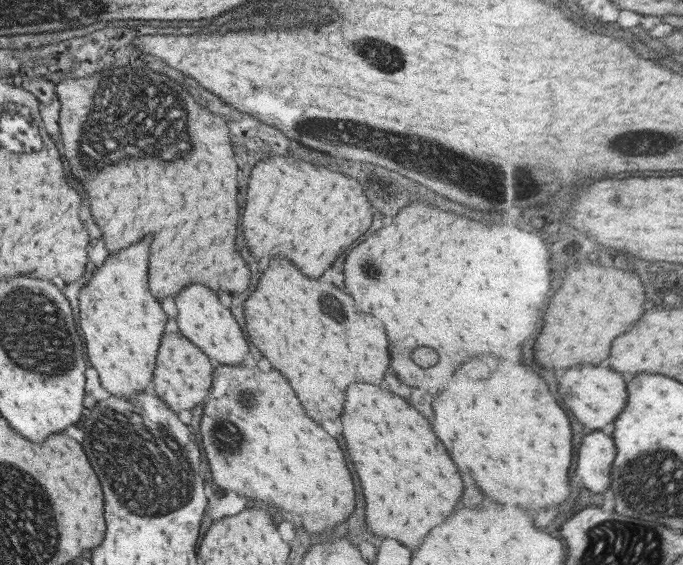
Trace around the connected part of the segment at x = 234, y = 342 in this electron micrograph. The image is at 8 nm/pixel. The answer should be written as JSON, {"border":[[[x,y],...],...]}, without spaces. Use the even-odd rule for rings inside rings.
{"border":[[[188,286],[176,298],[178,306],[178,328],[180,332],[194,342],[196,346],[210,359],[218,360],[220,364],[240,364],[248,354],[248,344],[240,330],[240,324],[234,320],[230,310],[220,304],[218,296],[206,286]]]}

